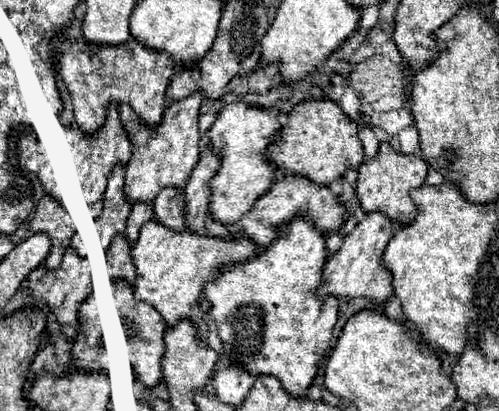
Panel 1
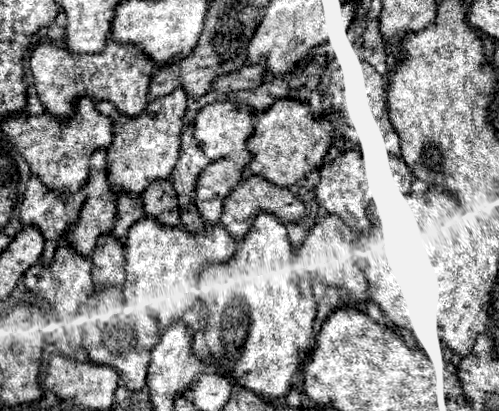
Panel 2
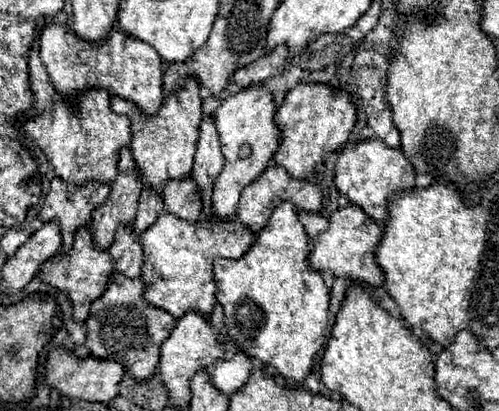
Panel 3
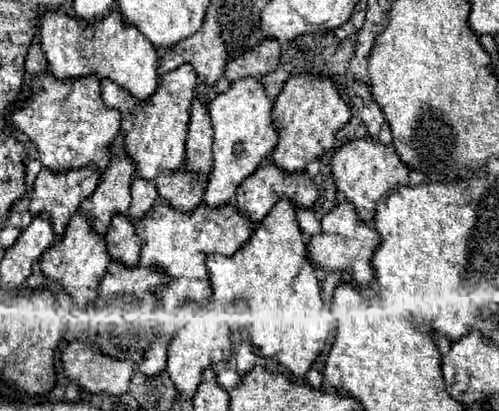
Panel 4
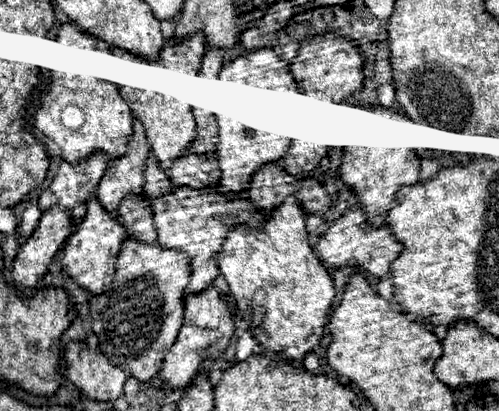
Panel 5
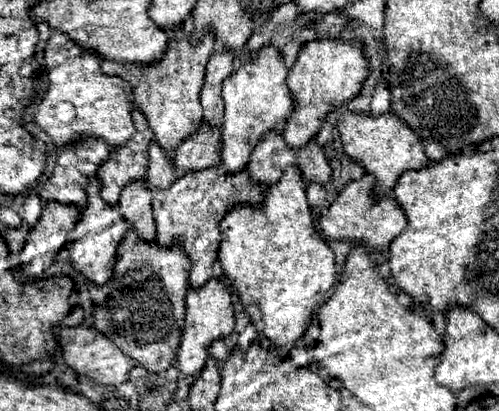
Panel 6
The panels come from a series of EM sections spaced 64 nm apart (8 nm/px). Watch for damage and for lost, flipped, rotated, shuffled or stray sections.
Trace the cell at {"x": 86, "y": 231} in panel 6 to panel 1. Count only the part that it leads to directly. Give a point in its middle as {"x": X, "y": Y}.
{"x": 73, "y": 282}

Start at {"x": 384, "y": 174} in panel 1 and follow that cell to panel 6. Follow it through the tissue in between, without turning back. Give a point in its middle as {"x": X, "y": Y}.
{"x": 386, "y": 145}

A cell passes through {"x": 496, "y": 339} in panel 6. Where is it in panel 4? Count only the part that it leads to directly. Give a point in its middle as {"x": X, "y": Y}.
{"x": 475, "y": 368}

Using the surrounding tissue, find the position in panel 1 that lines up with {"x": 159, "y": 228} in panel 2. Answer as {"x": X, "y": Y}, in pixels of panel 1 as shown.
{"x": 168, "y": 222}

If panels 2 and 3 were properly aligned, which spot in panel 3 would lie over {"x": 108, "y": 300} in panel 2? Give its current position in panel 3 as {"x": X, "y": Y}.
{"x": 120, "y": 294}

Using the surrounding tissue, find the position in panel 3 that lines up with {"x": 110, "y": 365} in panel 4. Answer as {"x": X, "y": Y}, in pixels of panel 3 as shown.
{"x": 99, "y": 364}

